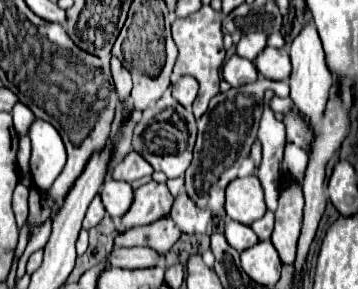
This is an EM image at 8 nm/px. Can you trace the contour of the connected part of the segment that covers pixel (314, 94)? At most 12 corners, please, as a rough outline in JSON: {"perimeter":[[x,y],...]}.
{"perimeter":[[312,24],[290,44],[294,106],[318,120],[334,76]]}

